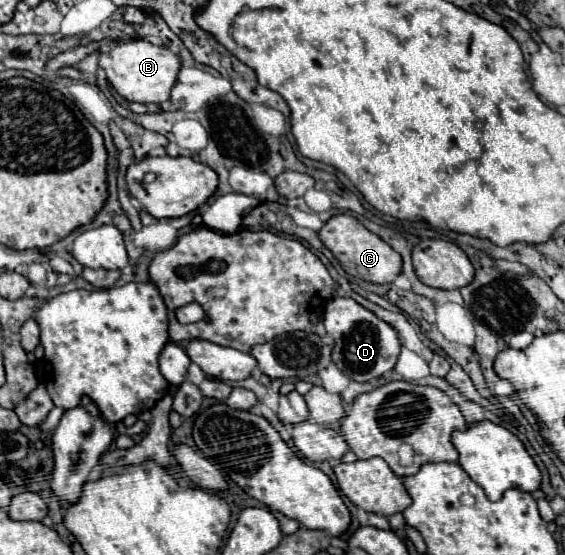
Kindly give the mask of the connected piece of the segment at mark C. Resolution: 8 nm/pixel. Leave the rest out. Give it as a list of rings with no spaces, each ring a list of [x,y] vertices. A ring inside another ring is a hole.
[[[334,215],[326,221],[326,225],[318,231],[322,243],[334,253],[334,257],[342,263],[344,271],[356,279],[364,279],[370,283],[392,283],[402,269],[402,257],[388,243],[384,243],[378,235],[368,231],[356,217],[352,215]]]

